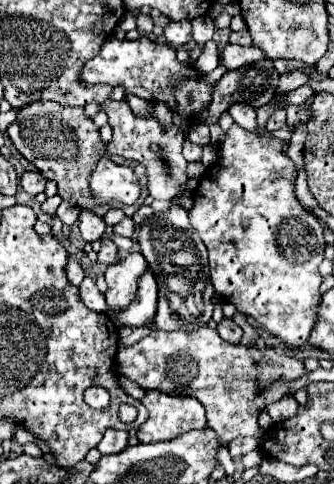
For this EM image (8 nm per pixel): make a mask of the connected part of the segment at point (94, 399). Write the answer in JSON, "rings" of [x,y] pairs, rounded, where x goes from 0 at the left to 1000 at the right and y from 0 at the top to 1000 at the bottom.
{"rings":[[[272,798],[254,806],[254,831],[272,843],[314,843],[326,835],[326,814],[302,798]]]}

